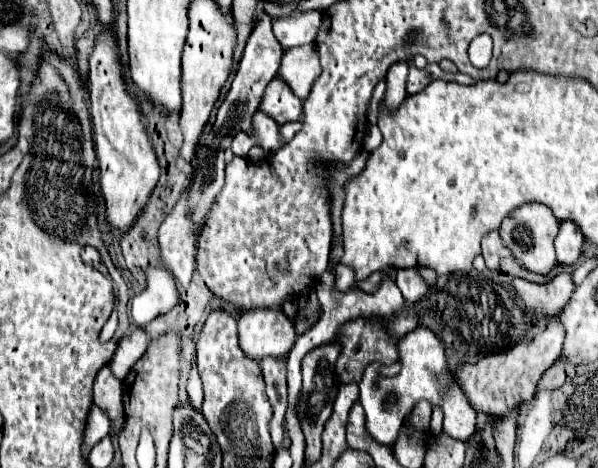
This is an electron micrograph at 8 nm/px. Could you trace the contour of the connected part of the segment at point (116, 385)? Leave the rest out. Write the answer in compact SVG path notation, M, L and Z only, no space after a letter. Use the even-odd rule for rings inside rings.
M107 366L97 372L93 384L93 403L107 412L111 420L111 430L116 432L122 430L122 384L123 381L115 378Z

